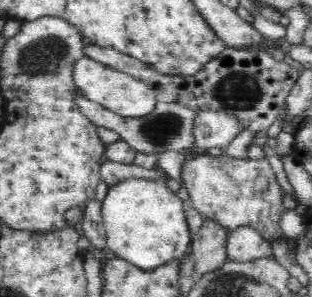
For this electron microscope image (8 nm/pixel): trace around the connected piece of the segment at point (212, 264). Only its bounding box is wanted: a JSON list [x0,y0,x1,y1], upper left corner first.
[189,217,228,275]

